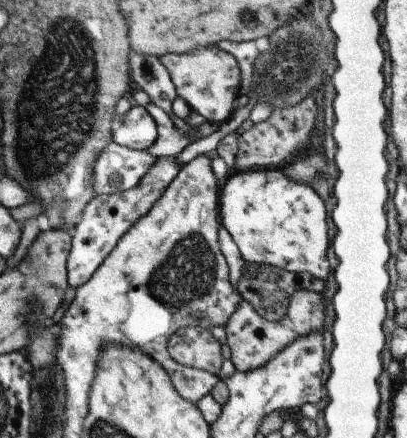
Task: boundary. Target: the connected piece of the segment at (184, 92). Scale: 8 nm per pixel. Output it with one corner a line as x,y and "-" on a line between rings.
204,47
184,55
164,54
160,61
169,73
176,95
185,101
191,111
202,115
207,122
217,125
232,117
232,103
245,89
238,85
238,65
230,53
216,47

